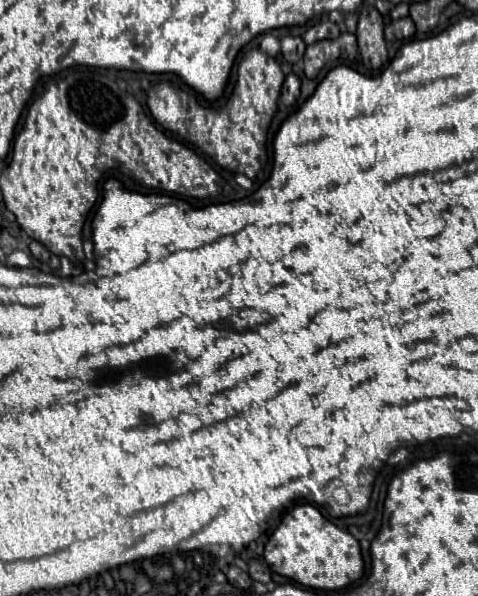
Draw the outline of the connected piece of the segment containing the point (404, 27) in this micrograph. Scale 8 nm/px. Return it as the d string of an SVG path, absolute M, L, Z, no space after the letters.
M401 17L385 25L385 39L387 41L407 41L415 33L415 25L411 17Z

